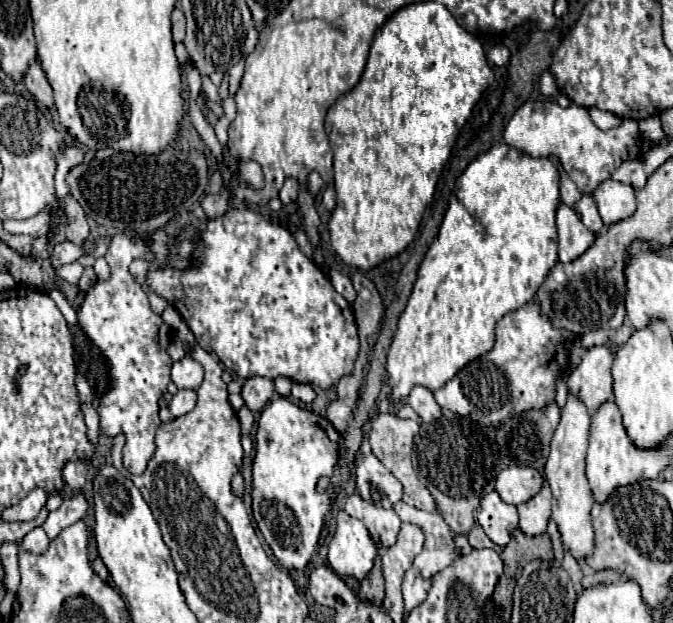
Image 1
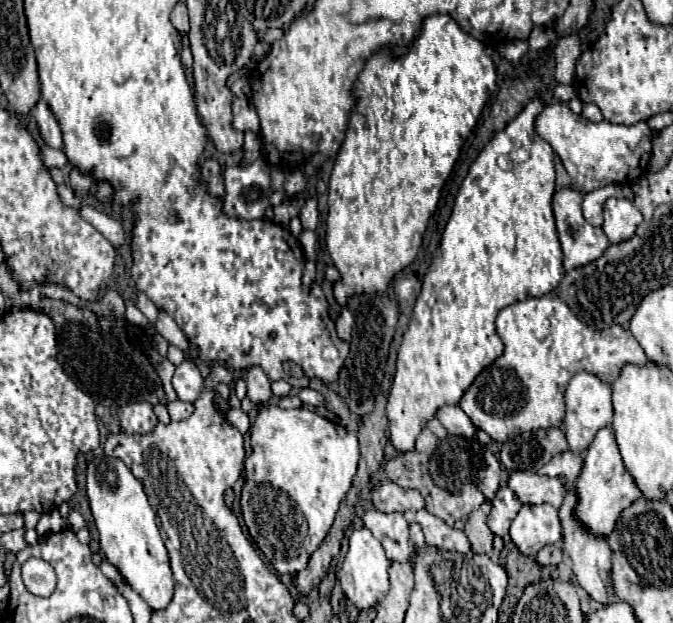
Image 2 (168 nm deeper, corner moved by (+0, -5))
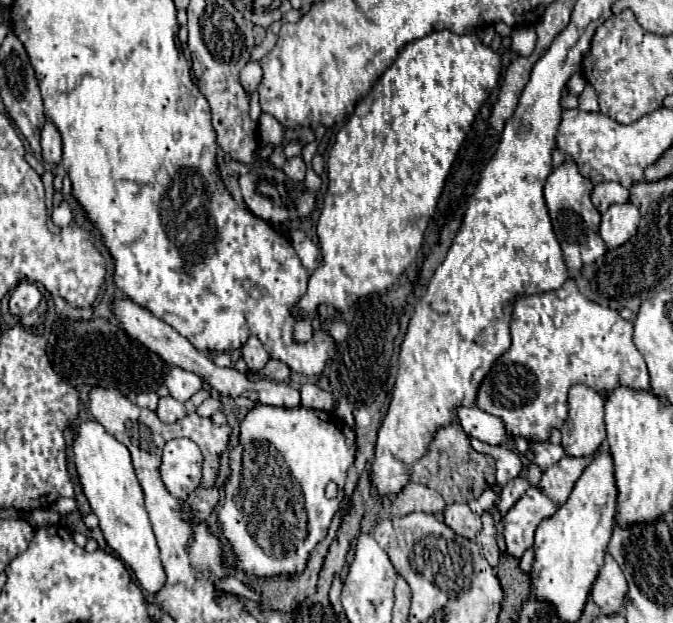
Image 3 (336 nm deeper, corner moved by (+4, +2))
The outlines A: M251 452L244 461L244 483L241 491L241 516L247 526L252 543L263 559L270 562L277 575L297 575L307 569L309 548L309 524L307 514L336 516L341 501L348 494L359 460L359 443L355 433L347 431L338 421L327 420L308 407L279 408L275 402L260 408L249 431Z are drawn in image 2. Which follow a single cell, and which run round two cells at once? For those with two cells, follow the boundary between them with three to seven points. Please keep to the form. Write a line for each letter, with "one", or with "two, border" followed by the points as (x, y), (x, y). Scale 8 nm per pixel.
A: one

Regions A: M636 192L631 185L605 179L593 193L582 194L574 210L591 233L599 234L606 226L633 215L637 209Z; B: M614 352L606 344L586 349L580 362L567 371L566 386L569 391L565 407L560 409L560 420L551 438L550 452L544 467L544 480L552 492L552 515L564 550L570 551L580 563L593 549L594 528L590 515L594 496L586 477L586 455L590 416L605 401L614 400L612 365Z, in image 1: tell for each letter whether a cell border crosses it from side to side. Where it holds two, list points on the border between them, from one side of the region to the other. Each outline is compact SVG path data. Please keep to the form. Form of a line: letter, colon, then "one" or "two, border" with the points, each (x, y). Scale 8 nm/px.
A: two, border (590, 193), (597, 210), (605, 226)
B: two, border (569, 392), (571, 391), (582, 402), (590, 415)

